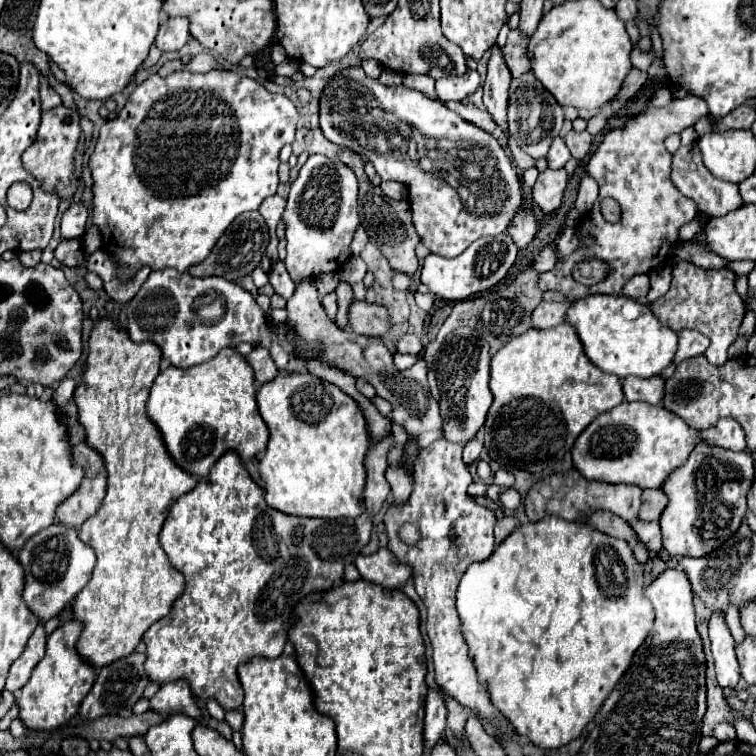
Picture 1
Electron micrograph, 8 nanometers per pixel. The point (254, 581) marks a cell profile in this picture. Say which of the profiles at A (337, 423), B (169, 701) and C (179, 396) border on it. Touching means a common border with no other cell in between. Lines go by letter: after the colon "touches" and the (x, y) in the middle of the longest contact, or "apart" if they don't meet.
A: touches (321, 517)
B: touches (180, 679)
C: touches (220, 456)

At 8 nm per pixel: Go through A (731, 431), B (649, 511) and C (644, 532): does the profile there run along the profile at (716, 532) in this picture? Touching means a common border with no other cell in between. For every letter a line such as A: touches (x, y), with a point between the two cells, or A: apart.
A: touches (721, 447)
B: touches (666, 502)
C: touches (661, 533)

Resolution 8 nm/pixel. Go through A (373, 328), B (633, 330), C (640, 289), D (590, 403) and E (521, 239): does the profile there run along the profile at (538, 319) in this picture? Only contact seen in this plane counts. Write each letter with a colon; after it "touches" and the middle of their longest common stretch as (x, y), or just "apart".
A: apart
B: touches (567, 310)
C: apart
D: touches (547, 328)
E: apart

